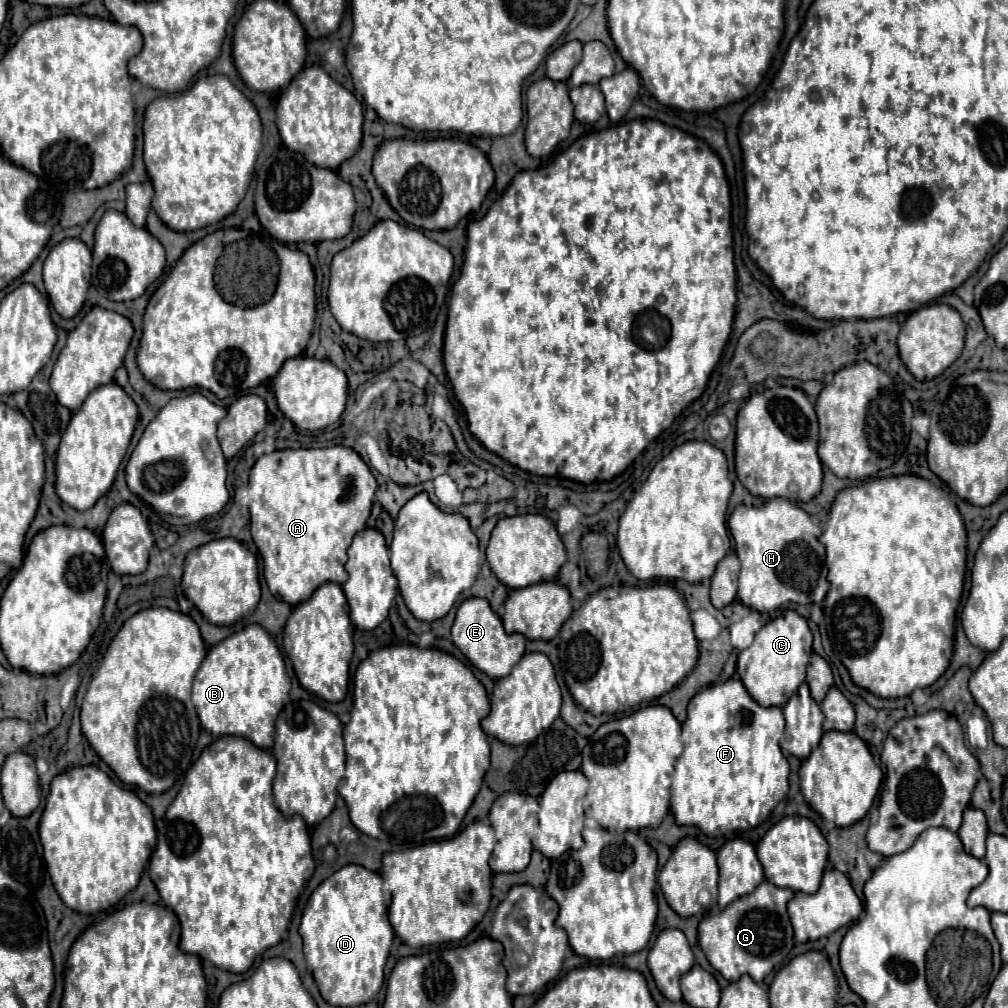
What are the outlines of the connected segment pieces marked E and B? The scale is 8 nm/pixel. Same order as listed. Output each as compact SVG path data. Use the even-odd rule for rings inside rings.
M470 597L460 603L454 625L452 625L452 641L470 659L474 667L484 671L492 679L500 679L502 675L508 675L514 663L518 663L518 659L526 651L524 649L526 637L522 633L508 635L502 627L502 619L492 611L490 601L482 597Z
M248 625L210 647L192 687L192 703L202 727L214 737L240 735L256 747L270 749L274 743L274 721L288 701L290 679L280 649L260 625Z

